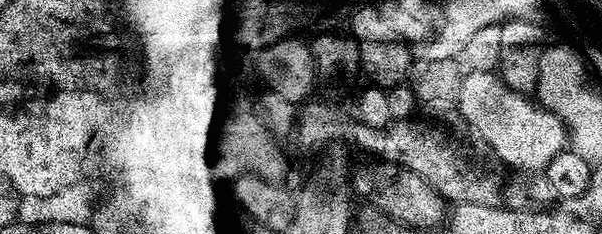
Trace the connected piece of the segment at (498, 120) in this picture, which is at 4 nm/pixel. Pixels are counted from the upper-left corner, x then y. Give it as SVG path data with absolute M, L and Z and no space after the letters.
M474 69L462 76L456 106L469 128L500 162L539 173L566 148L569 136L564 122L556 114L529 100L528 96L507 87L496 72Z

